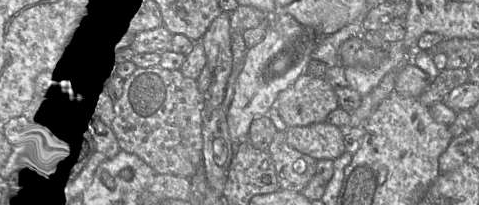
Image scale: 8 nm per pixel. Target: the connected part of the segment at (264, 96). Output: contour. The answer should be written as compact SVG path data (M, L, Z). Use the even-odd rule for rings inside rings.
M269 27L263 40L248 49L242 71L235 83L234 96L227 109L227 123L231 141L236 148L248 140L251 123L254 119L268 114L269 110L275 107L279 94L293 84L302 74L305 73L310 56L306 56L296 67L290 70L285 76L273 81L264 81L261 77L261 70L268 59L285 44L280 34Z

